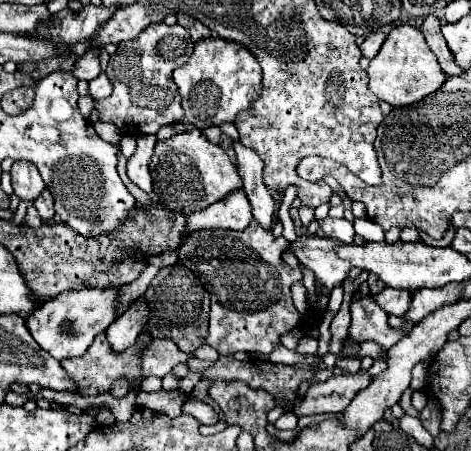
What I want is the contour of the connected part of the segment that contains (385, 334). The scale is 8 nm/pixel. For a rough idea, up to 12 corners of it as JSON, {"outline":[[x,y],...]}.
{"outline":[[369,294],[351,304],[347,344],[373,340],[389,350],[405,332],[389,326]]}

